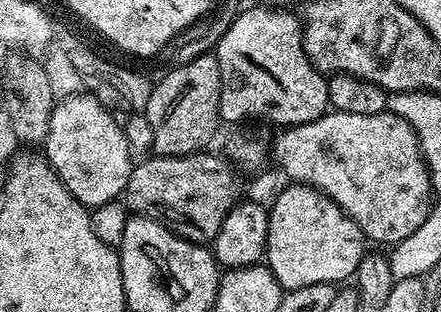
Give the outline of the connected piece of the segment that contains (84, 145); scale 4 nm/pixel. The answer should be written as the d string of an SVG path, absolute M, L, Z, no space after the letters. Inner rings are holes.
M82 95L67 96L64 100L62 97L54 105L49 118L45 155L69 194L90 210L120 199L126 193L133 153L127 144L122 123L114 120L116 117L96 96Z

